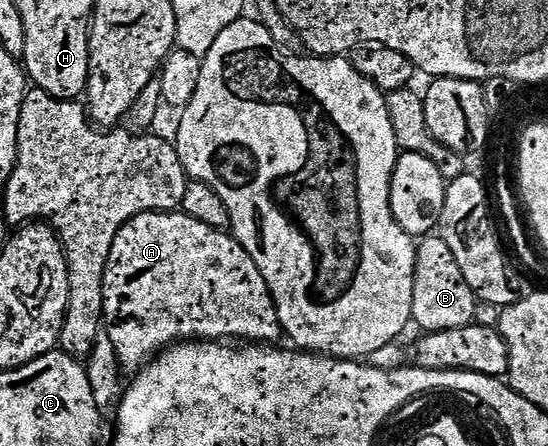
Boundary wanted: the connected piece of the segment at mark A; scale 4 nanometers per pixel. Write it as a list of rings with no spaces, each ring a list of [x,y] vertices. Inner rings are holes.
[[[140,211],[131,220],[126,221],[119,229],[119,234],[113,239],[113,247],[109,251],[109,259],[103,276],[103,316],[105,318],[105,336],[111,340],[115,353],[119,356],[120,366],[124,370],[138,370],[152,360],[168,345],[180,339],[235,339],[231,337],[247,337],[253,343],[275,343],[281,337],[281,326],[277,307],[257,263],[245,251],[245,247],[235,240],[230,232],[222,228],[207,225],[196,217],[191,217],[182,211]]]

